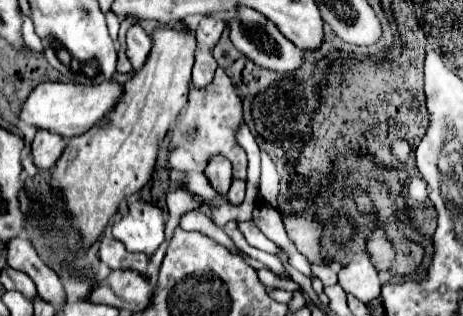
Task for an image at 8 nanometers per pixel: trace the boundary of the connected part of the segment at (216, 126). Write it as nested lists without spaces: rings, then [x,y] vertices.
[[[217,68],[213,82],[205,88],[197,88],[193,82],[189,84],[189,104],[185,108],[185,114],[177,118],[179,126],[199,126],[199,140],[189,144],[189,152],[193,154],[193,160],[203,168],[209,164],[213,156],[225,156],[233,164],[233,178],[247,180],[247,157],[245,151],[237,144],[235,132],[243,123],[242,102],[235,86],[227,78],[227,74]]]

